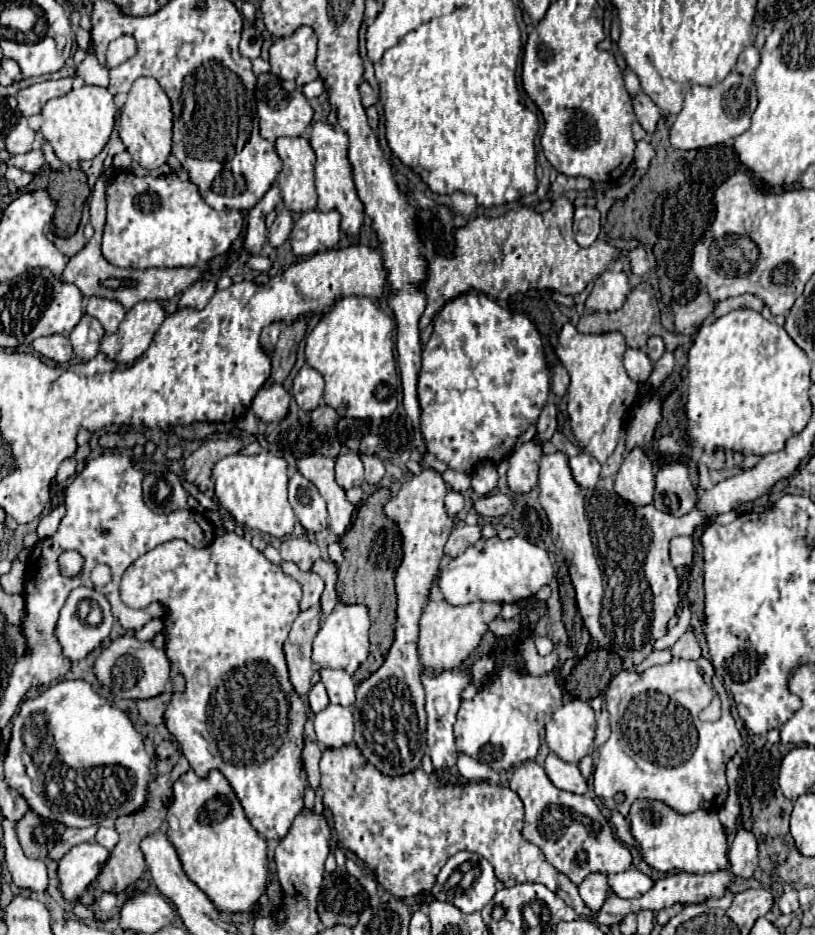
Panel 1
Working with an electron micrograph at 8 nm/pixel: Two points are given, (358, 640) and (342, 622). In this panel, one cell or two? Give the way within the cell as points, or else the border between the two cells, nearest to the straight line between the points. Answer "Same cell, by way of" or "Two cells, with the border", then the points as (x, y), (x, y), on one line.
Same cell, by way of (357, 640)

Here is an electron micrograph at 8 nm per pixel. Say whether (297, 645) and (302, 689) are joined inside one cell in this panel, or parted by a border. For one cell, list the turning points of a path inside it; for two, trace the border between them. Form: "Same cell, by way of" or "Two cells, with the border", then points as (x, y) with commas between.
Same cell, by way of (294, 667)

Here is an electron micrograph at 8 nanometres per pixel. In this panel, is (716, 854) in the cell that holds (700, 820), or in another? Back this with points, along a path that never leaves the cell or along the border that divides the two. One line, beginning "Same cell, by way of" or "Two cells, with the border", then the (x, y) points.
Same cell, by way of (710, 836)

